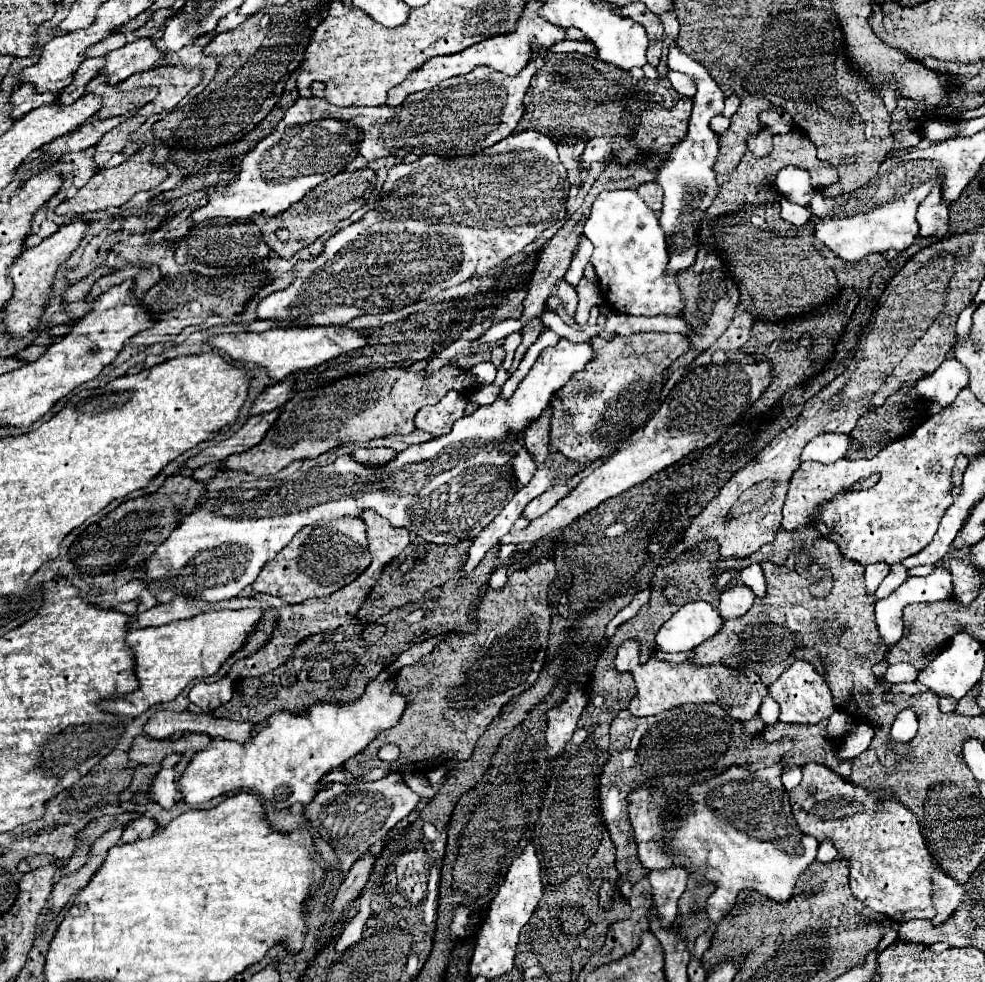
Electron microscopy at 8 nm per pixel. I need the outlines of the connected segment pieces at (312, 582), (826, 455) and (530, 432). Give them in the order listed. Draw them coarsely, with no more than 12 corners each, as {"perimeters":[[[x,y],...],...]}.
{"perimeters":[[[365,523],[303,527],[251,585],[287,603],[327,597],[367,565]],[[823,433],[811,439],[801,461],[835,463],[857,441]],[[551,409],[531,421],[525,431],[525,447],[535,463],[549,455]]]}

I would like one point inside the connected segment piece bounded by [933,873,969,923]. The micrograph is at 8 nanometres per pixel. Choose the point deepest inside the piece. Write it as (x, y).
(948, 894)

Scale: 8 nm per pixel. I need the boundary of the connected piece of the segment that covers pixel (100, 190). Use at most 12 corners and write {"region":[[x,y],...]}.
{"region":[[153,147],[97,173],[55,215],[119,207],[167,171]]}

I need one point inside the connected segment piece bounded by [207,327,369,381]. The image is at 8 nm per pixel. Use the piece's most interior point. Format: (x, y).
(281, 351)

